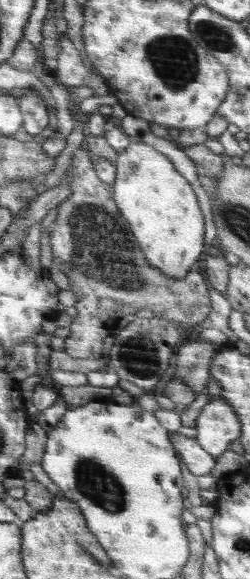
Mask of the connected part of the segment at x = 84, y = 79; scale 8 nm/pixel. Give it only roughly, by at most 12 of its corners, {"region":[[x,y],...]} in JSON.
{"region":[[66,33],[61,39],[59,78],[73,89],[89,85],[95,95],[110,93],[103,76],[85,68]]}

